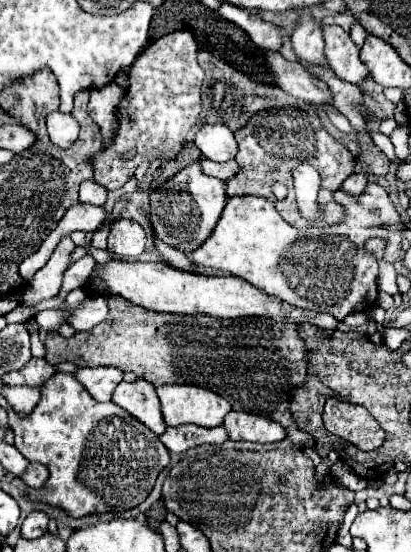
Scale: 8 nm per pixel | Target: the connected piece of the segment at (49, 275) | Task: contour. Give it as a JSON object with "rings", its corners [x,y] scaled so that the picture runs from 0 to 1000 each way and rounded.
{"rings":[[[158,428],[153,435],[144,435],[129,464],[119,467],[114,482],[100,486],[80,511],[66,518],[66,525],[56,529],[56,551],[61,554],[80,554],[95,543],[109,540],[129,540],[144,533],[148,525],[148,511],[153,511],[153,493],[163,486],[163,475],[170,462],[182,451],[182,442],[168,428]]]}

